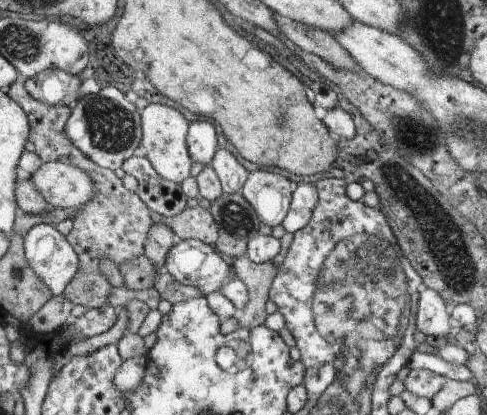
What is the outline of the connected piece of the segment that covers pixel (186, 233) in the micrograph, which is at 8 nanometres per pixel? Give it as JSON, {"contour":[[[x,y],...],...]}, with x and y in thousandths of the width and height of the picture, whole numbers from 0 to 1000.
{"contour":[[[409,494],[384,499],[372,516],[347,525],[310,506],[306,516],[316,540],[347,545],[372,578],[409,576],[425,588],[448,583],[448,537],[439,518]]]}

